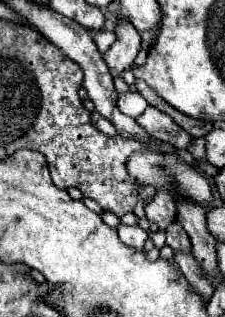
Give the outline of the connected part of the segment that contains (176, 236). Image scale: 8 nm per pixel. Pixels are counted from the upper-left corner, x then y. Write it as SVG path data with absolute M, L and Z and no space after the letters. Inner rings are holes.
M172 222L166 230L166 244L172 250L192 250L188 234L184 234L184 228L178 222Z

